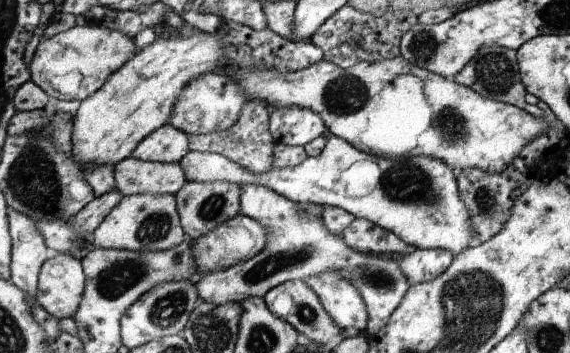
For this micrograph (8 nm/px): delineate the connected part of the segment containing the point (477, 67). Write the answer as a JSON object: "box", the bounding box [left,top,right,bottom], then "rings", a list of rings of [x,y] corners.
{"box":[455,45,550,117],"rings":[[[500,45],[482,47],[476,57],[471,59],[471,63],[467,63],[467,67],[455,77],[455,80],[461,85],[466,85],[482,93],[483,97],[487,97],[487,99],[495,99],[495,101],[516,105],[528,111],[531,115],[535,115],[535,117],[550,116],[549,110],[543,111],[539,107],[533,107],[533,104],[526,100],[529,93],[521,77],[518,51]]]}

